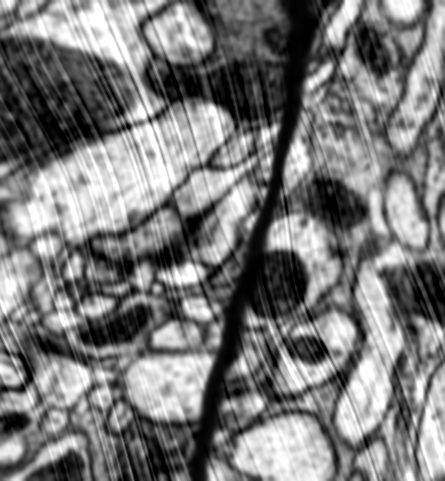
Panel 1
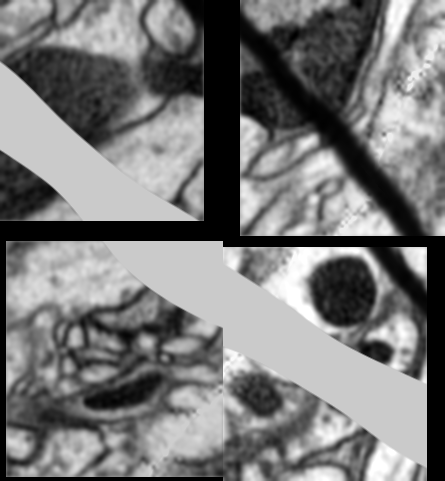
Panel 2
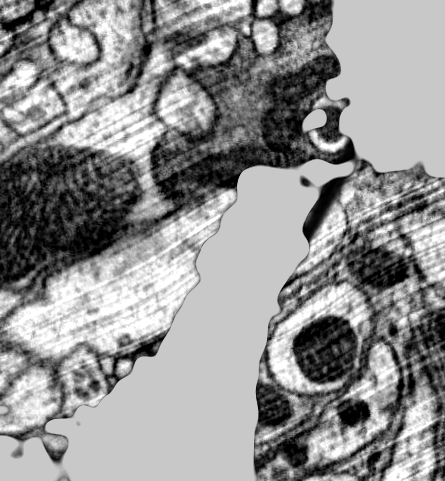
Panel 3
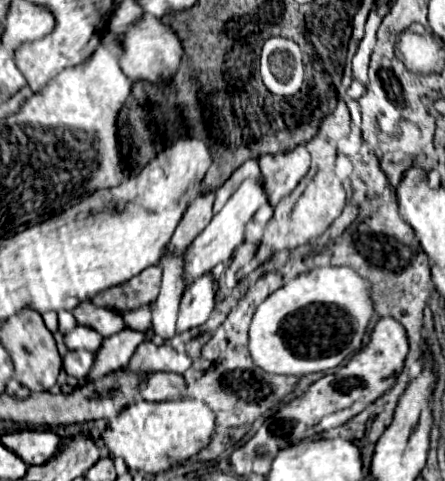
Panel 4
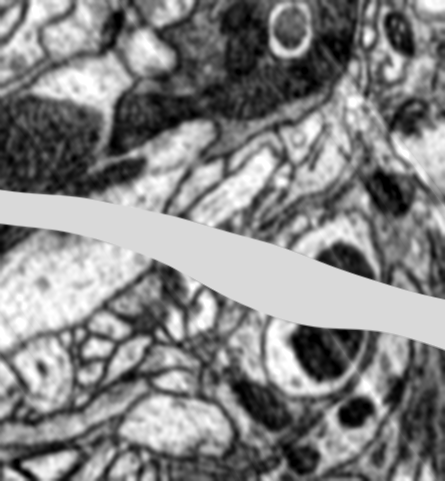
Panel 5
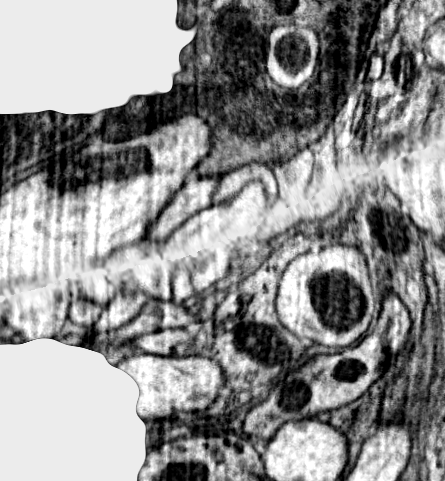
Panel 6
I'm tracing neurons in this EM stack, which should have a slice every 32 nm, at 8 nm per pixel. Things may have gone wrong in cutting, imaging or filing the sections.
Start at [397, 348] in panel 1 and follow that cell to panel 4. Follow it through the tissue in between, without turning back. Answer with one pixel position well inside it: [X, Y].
[400, 459]

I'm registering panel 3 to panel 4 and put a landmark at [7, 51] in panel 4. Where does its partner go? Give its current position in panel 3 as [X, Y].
[52, 77]

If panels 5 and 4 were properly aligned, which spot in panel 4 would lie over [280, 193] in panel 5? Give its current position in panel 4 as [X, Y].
[253, 244]

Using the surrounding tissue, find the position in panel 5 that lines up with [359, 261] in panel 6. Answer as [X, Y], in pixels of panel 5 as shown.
[361, 230]

